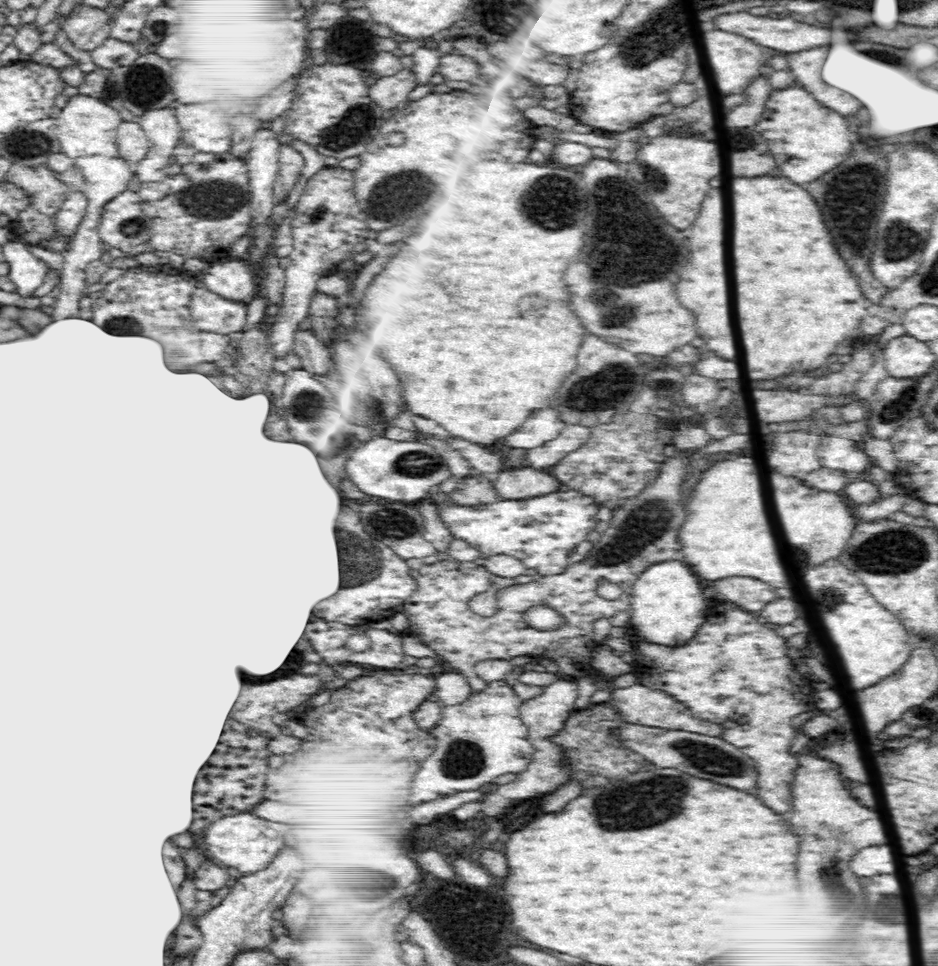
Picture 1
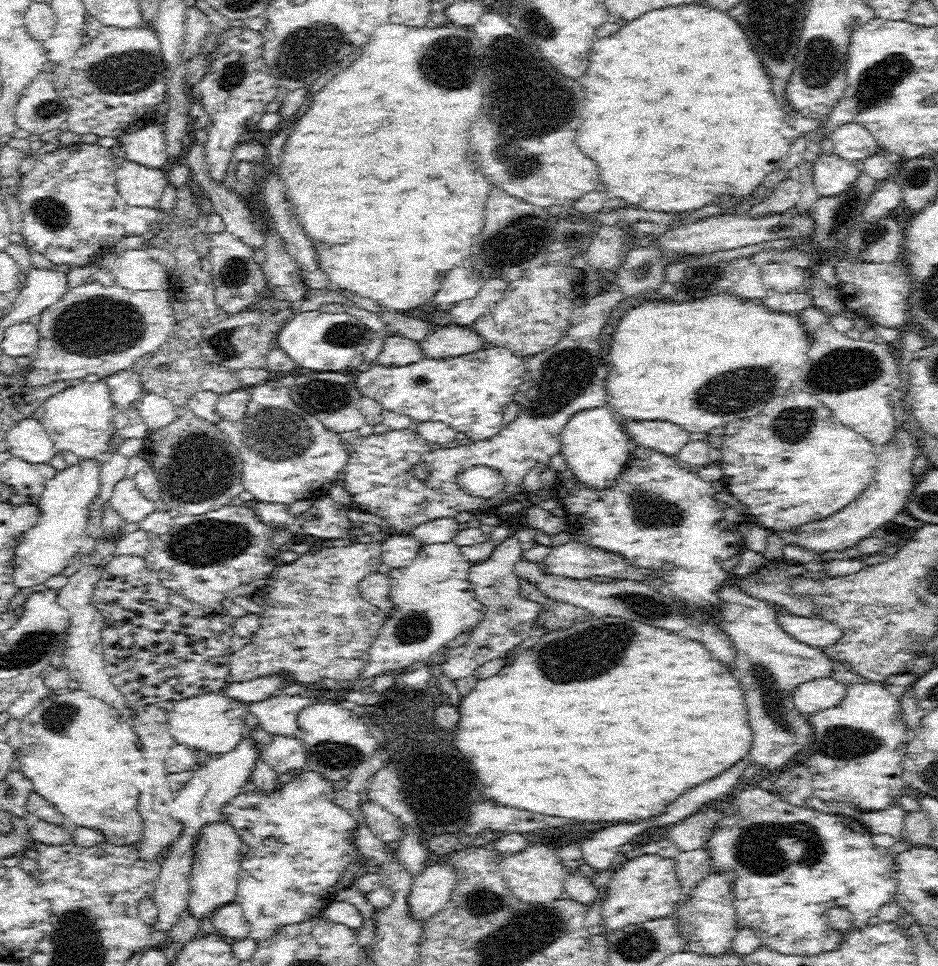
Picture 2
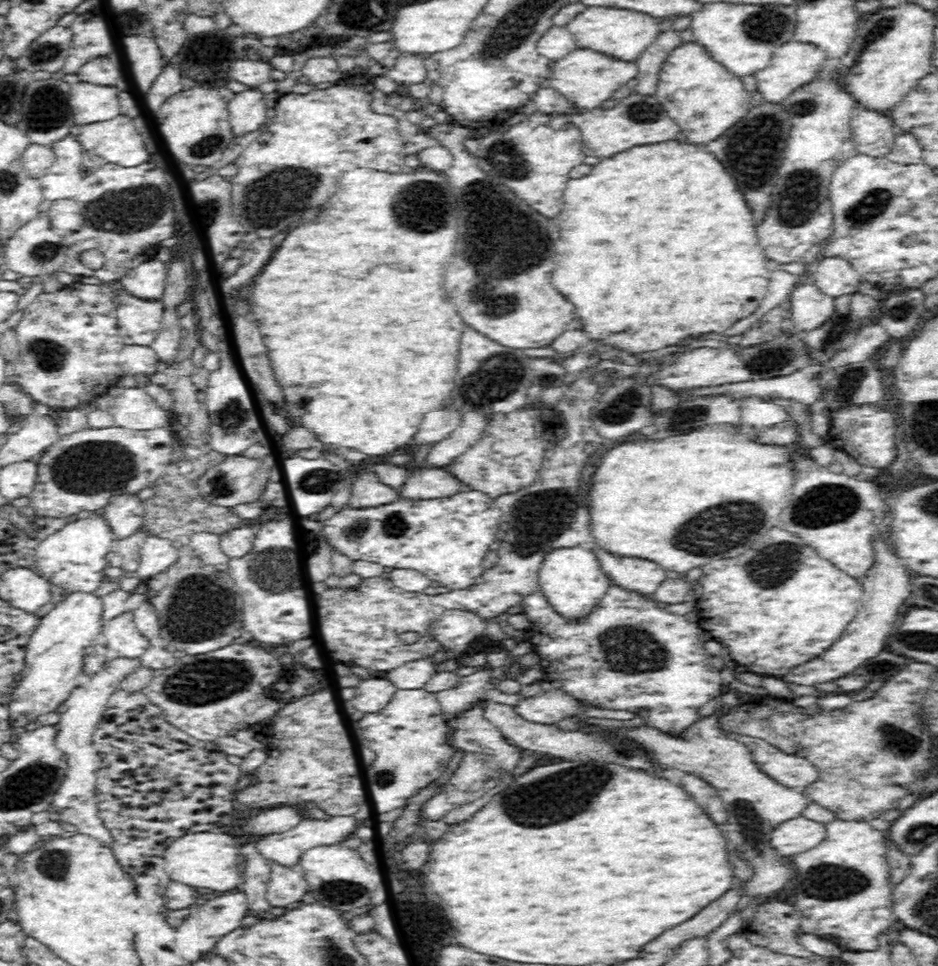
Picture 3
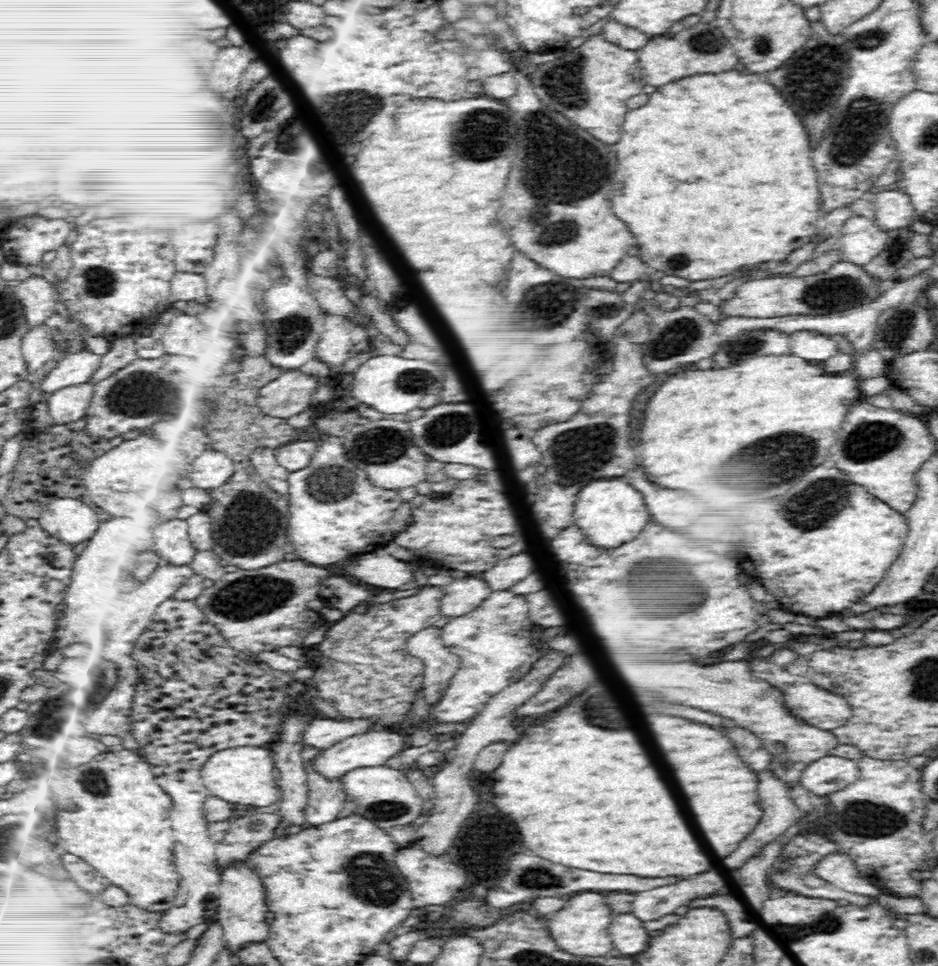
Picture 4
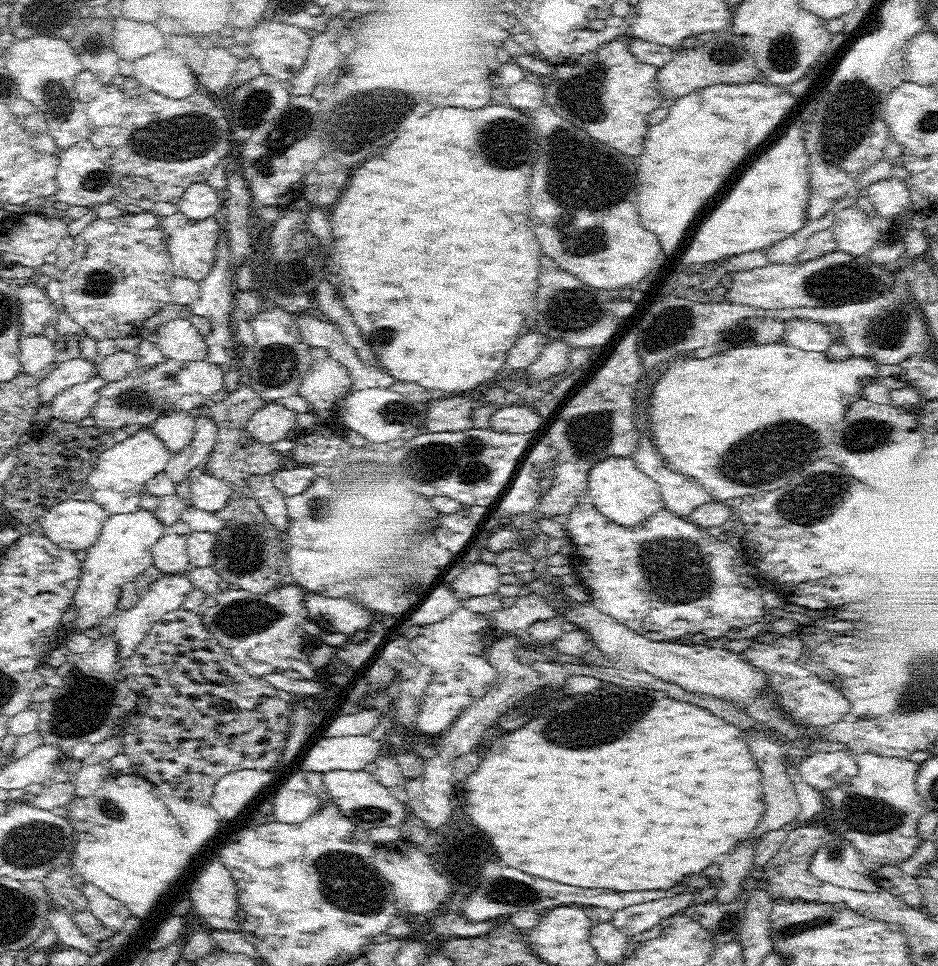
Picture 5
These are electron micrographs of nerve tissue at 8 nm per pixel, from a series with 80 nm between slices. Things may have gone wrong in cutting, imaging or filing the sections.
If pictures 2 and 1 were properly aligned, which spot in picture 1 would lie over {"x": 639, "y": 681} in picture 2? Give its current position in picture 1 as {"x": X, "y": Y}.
{"x": 689, "y": 832}

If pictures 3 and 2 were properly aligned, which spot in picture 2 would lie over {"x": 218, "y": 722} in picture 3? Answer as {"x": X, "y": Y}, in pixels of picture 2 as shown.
{"x": 220, "y": 582}

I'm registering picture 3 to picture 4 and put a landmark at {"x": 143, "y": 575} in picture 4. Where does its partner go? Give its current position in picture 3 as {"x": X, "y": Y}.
{"x": 97, "y": 662}

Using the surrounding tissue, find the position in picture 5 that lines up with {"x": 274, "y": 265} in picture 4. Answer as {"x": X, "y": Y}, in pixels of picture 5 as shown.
{"x": 260, "y": 294}

